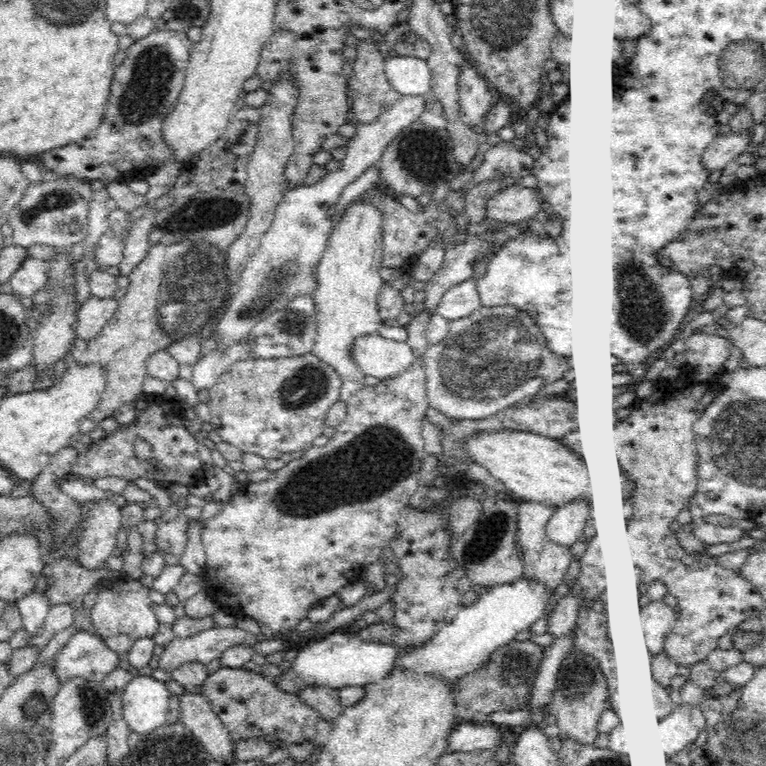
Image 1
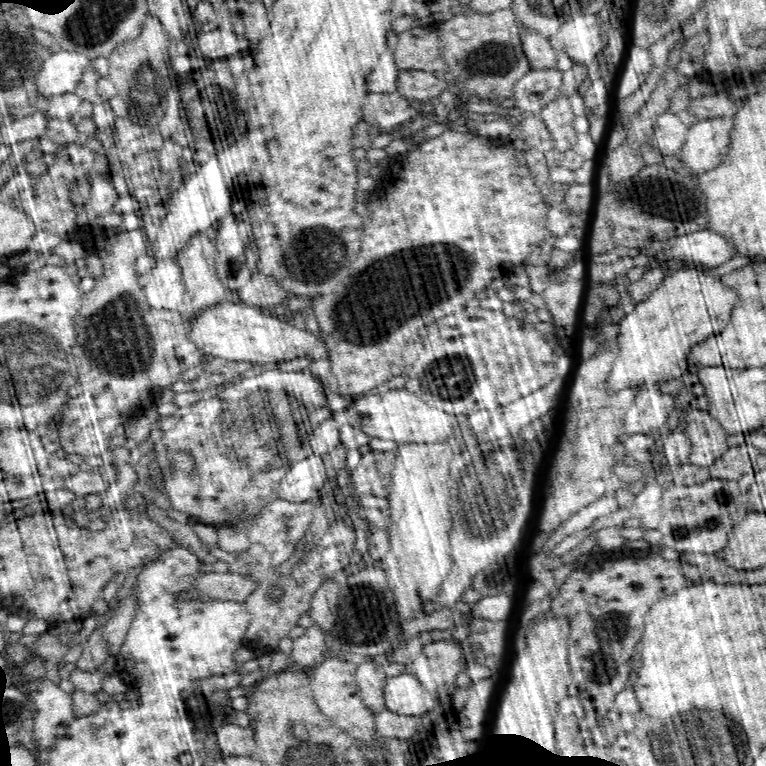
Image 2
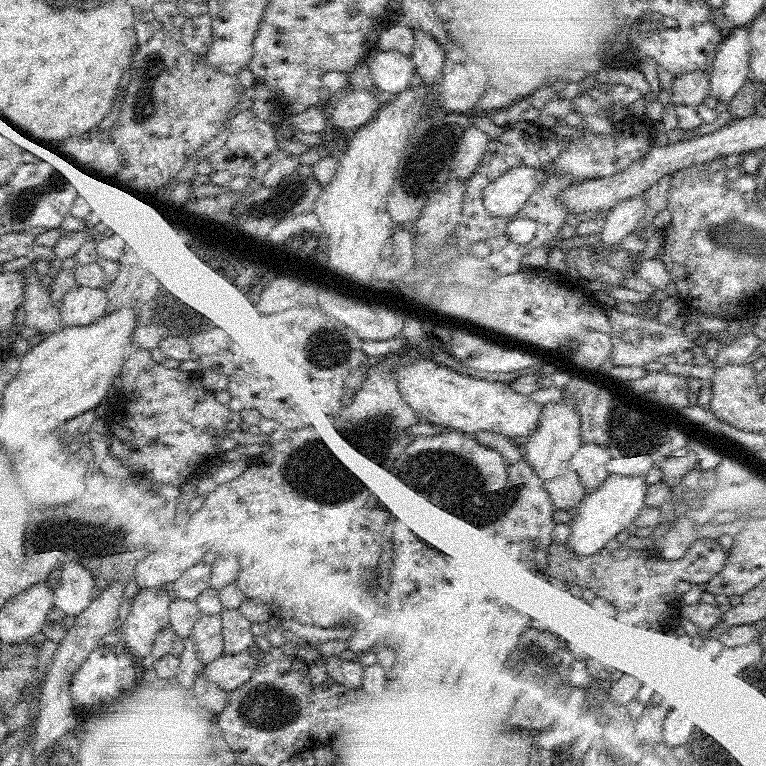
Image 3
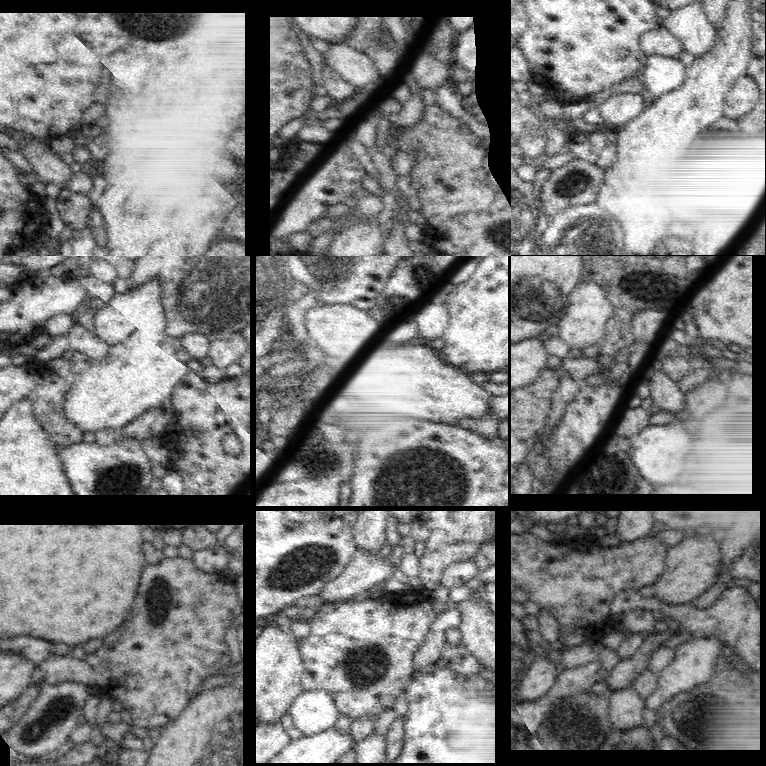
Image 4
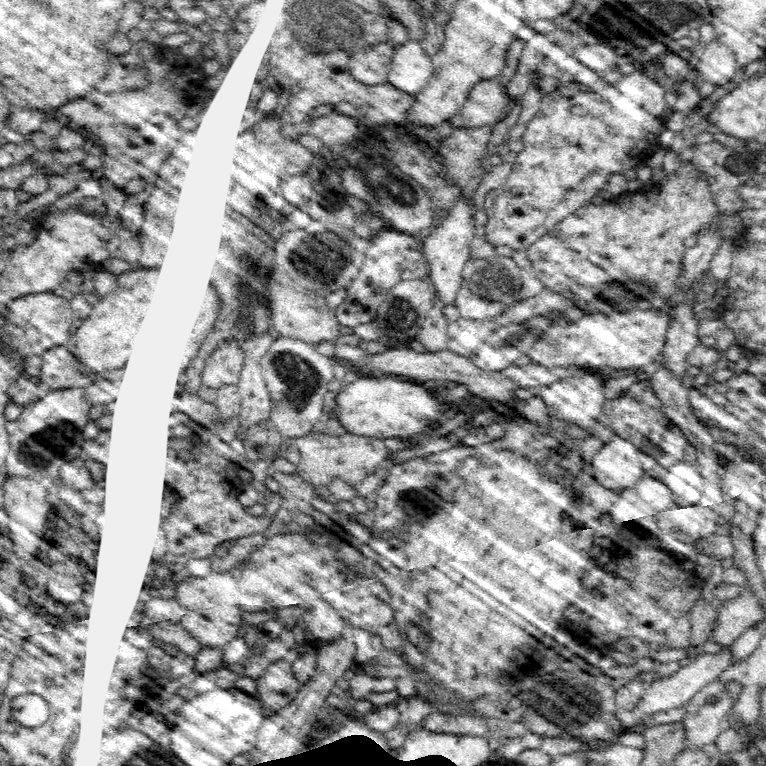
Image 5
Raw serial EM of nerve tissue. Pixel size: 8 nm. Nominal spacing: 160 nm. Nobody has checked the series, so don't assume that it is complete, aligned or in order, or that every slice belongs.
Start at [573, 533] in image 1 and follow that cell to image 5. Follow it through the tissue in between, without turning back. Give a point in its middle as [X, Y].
[618, 464]

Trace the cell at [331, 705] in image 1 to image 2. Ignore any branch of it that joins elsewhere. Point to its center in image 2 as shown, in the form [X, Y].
[420, 86]

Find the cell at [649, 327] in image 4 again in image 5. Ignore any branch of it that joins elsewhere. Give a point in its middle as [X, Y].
[65, 583]

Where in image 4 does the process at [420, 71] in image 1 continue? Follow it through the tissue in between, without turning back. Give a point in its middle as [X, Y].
[662, 75]

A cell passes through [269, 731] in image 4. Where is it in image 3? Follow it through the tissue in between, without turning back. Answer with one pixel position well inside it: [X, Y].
[563, 482]

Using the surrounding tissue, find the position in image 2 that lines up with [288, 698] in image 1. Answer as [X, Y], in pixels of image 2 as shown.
[432, 66]

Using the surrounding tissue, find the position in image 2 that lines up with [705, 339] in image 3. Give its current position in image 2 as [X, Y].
[41, 481]

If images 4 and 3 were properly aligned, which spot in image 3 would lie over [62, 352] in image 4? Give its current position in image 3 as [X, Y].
[21, 338]

